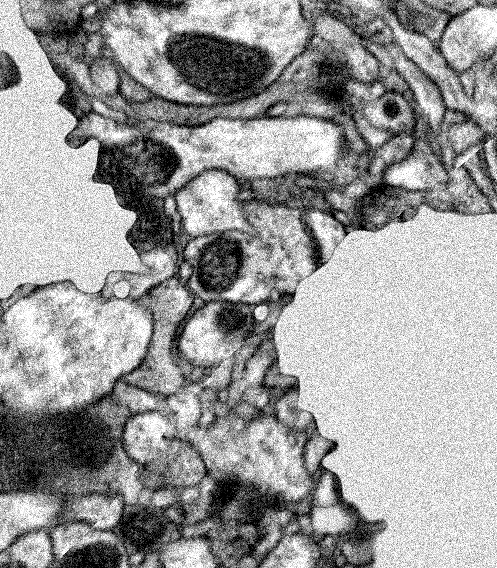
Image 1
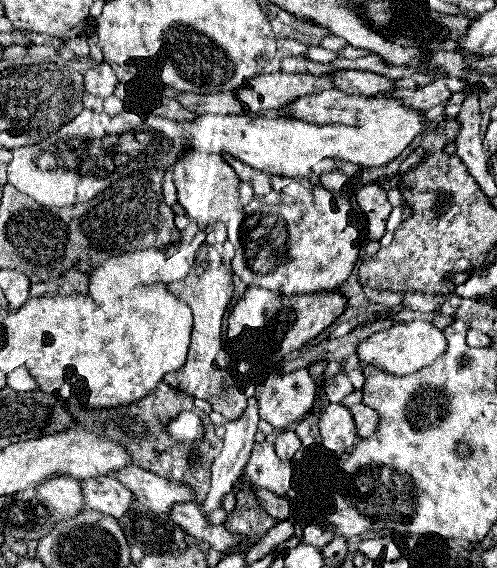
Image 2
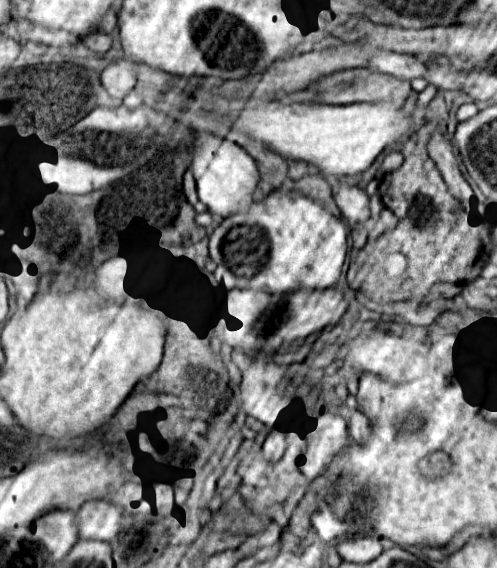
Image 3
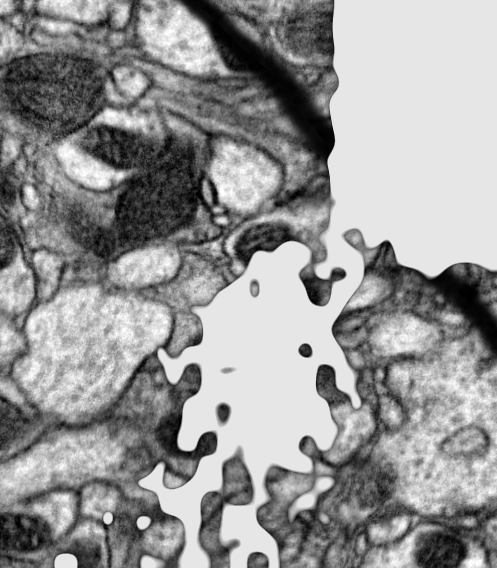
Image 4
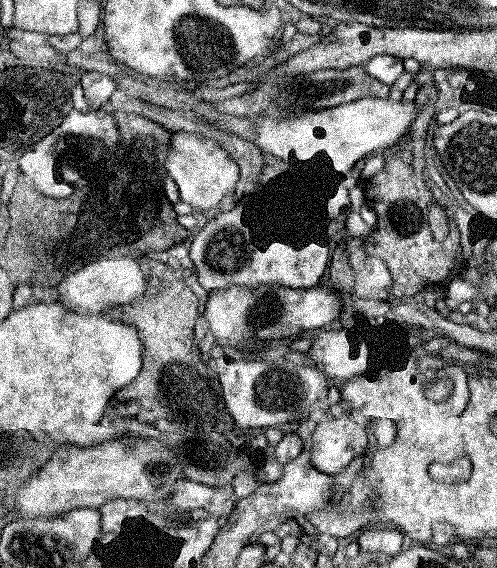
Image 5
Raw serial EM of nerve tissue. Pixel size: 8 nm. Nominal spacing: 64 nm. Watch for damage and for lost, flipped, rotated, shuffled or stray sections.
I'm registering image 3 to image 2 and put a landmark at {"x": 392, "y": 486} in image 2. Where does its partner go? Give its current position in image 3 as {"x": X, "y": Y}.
{"x": 366, "y": 491}

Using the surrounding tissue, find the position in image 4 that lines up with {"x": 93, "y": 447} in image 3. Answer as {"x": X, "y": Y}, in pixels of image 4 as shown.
{"x": 99, "y": 425}

